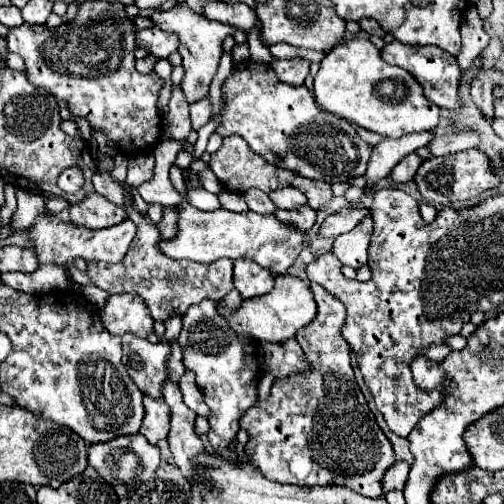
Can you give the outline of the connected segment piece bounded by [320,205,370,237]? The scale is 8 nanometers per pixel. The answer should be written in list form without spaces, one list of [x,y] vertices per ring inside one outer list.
[[[348,205],[346,209],[342,209],[336,215],[328,215],[326,221],[320,225],[320,235],[322,237],[338,237],[340,233],[350,231],[356,223],[360,223],[360,219],[364,219],[366,215],[370,215],[368,209],[356,209],[352,205]]]

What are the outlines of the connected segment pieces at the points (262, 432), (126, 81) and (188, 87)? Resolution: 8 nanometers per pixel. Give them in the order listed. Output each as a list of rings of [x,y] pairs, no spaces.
[[[316,283],[310,289],[318,313],[312,323],[298,331],[296,341],[312,363],[314,373],[276,381],[270,397],[258,401],[242,415],[240,427],[248,431],[244,453],[248,463],[258,467],[270,481],[308,487],[336,483],[360,495],[380,499],[384,495],[382,477],[394,463],[394,449],[376,425],[376,417],[356,385],[350,345],[340,335],[346,319],[344,305]]]
[[[86,1],[78,9],[78,17],[74,21],[66,21],[56,29],[46,25],[20,25],[14,27],[8,35],[8,49],[18,53],[26,63],[26,77],[36,87],[50,91],[56,99],[64,101],[72,115],[84,117],[90,121],[92,129],[102,129],[120,149],[124,151],[142,151],[150,149],[160,141],[162,125],[160,113],[156,107],[158,93],[164,85],[164,79],[156,73],[142,75],[134,69],[134,33],[136,27],[124,13],[124,5],[106,3],[106,1]]]
[[[176,3],[174,7],[170,9],[160,9],[160,11],[154,11],[152,17],[150,17],[152,25],[166,31],[166,33],[176,33],[178,39],[180,39],[180,47],[178,47],[178,53],[182,55],[182,65],[186,69],[186,77],[180,85],[184,97],[188,103],[194,103],[202,97],[208,95],[208,87],[210,87],[210,81],[212,77],[216,75],[216,69],[218,69],[218,61],[220,61],[220,55],[222,55],[222,39],[230,33],[234,33],[234,27],[226,25],[226,23],[218,23],[218,21],[210,21],[206,19],[204,15],[198,15],[194,13],[186,3]]]

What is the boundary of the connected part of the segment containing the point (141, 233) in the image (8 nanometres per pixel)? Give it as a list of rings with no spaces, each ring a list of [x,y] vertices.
[[[128,209],[128,217],[136,223],[138,231],[130,245],[130,251],[124,255],[122,263],[102,263],[86,261],[86,275],[94,285],[108,293],[136,293],[146,303],[150,315],[158,321],[166,321],[172,315],[184,315],[190,305],[200,303],[202,299],[222,299],[232,289],[232,261],[218,259],[214,263],[190,263],[174,261],[158,251],[160,233],[156,225],[150,223],[146,215],[140,215]]]

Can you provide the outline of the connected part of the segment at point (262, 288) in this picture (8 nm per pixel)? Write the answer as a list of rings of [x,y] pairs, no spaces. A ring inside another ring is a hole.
[[[236,259],[234,261],[234,287],[244,299],[266,295],[274,287],[274,277],[264,267],[258,267],[254,261]]]

